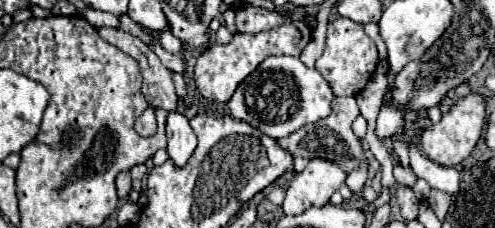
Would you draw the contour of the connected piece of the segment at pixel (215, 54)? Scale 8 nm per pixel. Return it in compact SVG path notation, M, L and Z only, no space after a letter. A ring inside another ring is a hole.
M302 20L282 24L282 28L272 28L258 34L234 34L234 38L228 44L210 44L196 62L194 68L194 80L196 88L202 98L210 102L226 104L238 84L258 68L258 64L268 56L300 56L306 42L310 40L308 26Z

